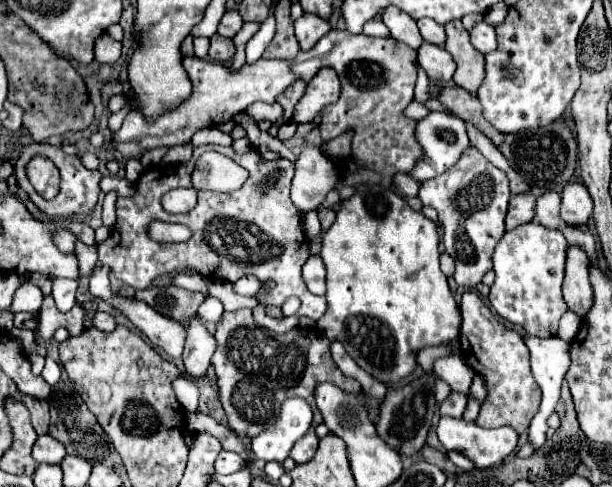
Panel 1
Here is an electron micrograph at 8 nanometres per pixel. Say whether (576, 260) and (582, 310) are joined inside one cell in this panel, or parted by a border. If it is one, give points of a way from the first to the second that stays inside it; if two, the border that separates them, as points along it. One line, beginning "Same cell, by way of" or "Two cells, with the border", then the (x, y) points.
Same cell, by way of (573, 289), (581, 310)

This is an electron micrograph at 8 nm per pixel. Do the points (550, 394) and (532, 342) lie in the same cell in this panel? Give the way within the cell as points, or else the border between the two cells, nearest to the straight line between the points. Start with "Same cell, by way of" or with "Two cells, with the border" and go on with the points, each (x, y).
Same cell, by way of (542, 368)

